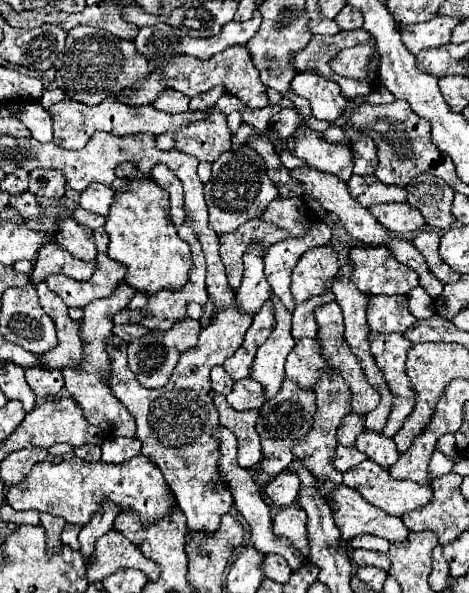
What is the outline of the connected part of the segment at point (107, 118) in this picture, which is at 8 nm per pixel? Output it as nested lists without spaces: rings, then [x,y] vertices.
[[[65,98],[45,110],[51,112],[51,118],[53,118],[53,142],[67,150],[83,148],[89,142],[89,138],[99,130],[115,134],[115,136],[129,136],[129,134],[141,134],[141,132],[151,132],[157,136],[167,130],[179,130],[195,120],[205,118],[203,112],[191,112],[191,110],[187,110],[183,114],[167,114],[167,112],[155,110],[151,104],[149,106],[127,106],[127,104],[119,102],[117,98],[105,98],[97,106],[79,104],[71,98]]]

